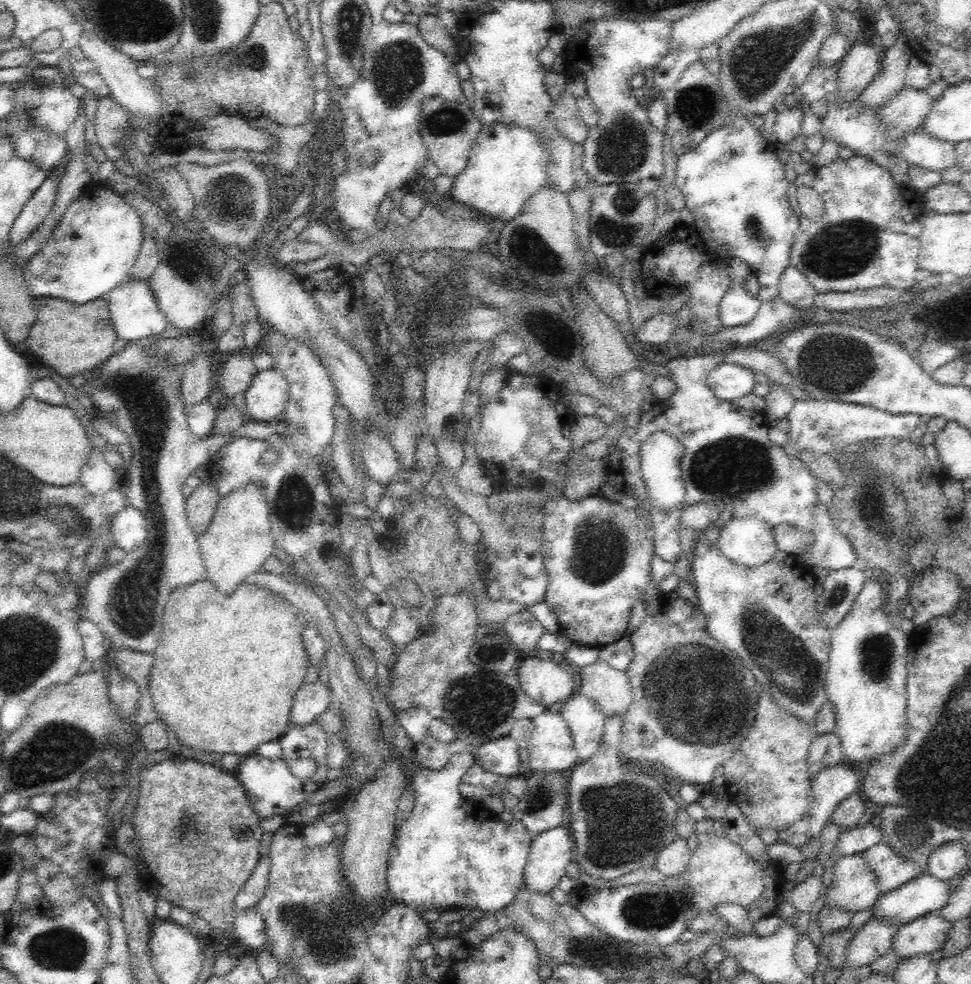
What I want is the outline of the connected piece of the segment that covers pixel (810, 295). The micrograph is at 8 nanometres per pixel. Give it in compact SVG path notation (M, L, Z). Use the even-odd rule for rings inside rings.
M789 265L780 280L779 295L796 308L808 308L817 293L807 279L794 266Z

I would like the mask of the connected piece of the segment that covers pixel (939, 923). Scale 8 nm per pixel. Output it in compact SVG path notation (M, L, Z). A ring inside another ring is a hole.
M936 913L924 914L902 924L892 940L892 950L904 958L929 954L942 949L950 932L951 922Z

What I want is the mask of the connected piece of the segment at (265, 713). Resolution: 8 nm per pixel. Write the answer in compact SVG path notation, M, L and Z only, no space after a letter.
M206 578L175 588L168 597L163 612L160 644L153 652L156 662L154 662L154 668L150 672L149 679L149 691L154 698L154 706L158 716L168 724L168 728L172 726L176 730L176 736L178 736L180 744L184 744L182 747L193 749L196 752L204 750L204 752L220 752L221 755L246 756L255 754L261 744L279 741L279 738L290 728L291 709L296 692L305 684L304 677L311 666L306 647L304 647L301 639L307 620L287 600L274 594L271 590L258 586L253 580L239 584L238 588L232 591L232 594L222 594L222 592L218 592L215 584Z

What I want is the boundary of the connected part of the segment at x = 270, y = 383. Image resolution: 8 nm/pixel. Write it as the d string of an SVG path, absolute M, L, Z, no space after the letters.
M277 369L260 371L244 393L249 421L272 423L279 420L289 397L286 377Z

